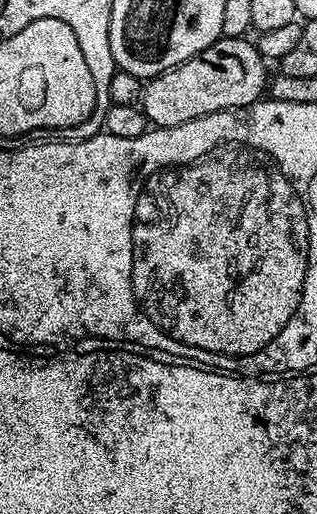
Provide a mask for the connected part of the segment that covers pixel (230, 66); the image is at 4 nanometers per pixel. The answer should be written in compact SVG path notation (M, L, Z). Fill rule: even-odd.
M224 38L145 83L141 108L151 127L175 126L221 110L251 106L267 93L267 59L246 38Z

